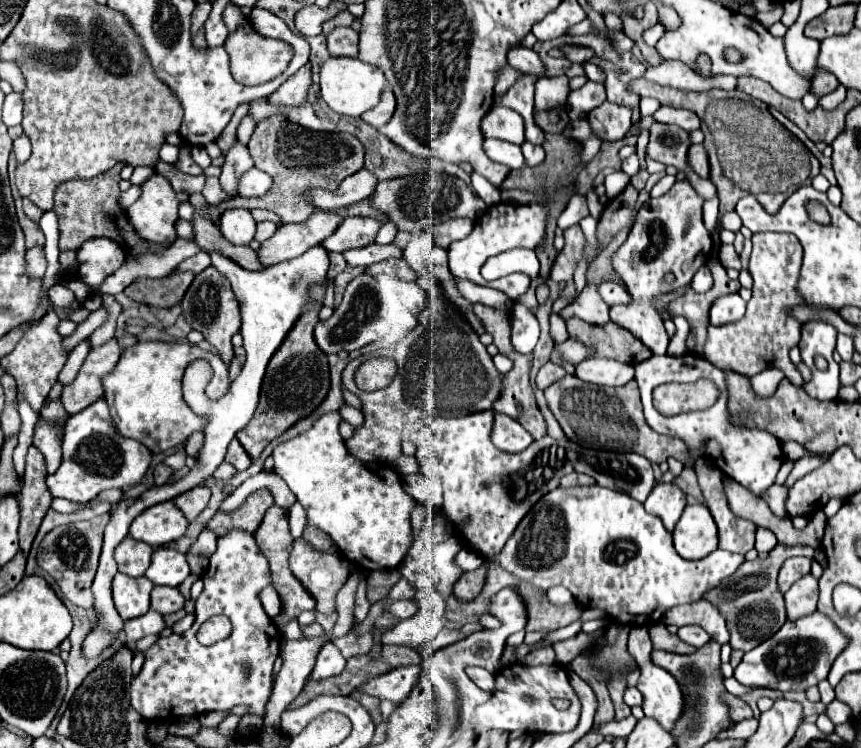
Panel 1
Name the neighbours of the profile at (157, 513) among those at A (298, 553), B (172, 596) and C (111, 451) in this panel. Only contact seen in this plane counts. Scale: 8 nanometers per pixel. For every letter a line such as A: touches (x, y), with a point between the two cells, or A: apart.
A: apart
B: apart
C: apart

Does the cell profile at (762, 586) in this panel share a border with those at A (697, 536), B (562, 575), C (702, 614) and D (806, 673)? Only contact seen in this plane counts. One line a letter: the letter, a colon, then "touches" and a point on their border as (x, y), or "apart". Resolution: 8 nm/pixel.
A: apart
B: touches (722, 580)
C: touches (722, 616)
D: touches (766, 639)

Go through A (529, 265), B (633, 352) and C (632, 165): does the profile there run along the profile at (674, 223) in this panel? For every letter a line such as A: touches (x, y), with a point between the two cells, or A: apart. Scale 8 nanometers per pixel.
A: apart
B: touches (633, 335)
C: apart

